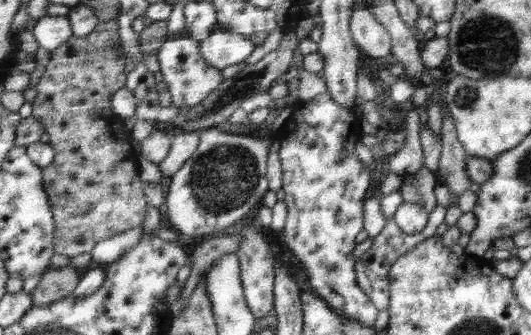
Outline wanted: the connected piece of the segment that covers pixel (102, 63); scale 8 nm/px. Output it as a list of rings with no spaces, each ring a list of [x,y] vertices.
[[[107,21],[107,22],[99,22],[99,25],[94,28],[94,31],[91,32],[91,34],[88,34],[86,37],[77,38],[75,35],[73,35],[73,40],[69,40],[69,44],[65,44],[65,48],[57,48],[55,52],[53,50],[50,53],[50,59],[49,63],[46,66],[46,72],[43,73],[43,76],[41,76],[39,83],[35,87],[35,90],[37,90],[37,98],[35,101],[33,101],[33,113],[32,116],[34,118],[37,118],[44,127],[45,132],[49,134],[51,137],[51,140],[49,140],[49,145],[52,146],[52,148],[56,152],[56,157],[53,160],[52,164],[49,164],[49,166],[46,166],[43,168],[43,179],[44,179],[44,188],[46,190],[46,193],[48,194],[48,200],[50,202],[50,205],[53,208],[53,226],[55,226],[54,232],[54,250],[57,254],[63,254],[63,256],[68,257],[74,257],[78,254],[83,254],[84,252],[90,252],[93,247],[96,246],[97,243],[99,243],[102,240],[108,239],[112,236],[121,236],[125,232],[129,232],[131,228],[141,228],[141,224],[143,224],[144,228],[144,222],[145,222],[145,216],[149,216],[149,192],[145,192],[145,180],[141,180],[141,155],[137,154],[137,144],[133,144],[133,132],[129,132],[129,124],[125,124],[125,119],[122,119],[118,115],[114,115],[112,113],[112,108],[109,106],[109,99],[111,99],[111,95],[113,93],[117,92],[117,90],[123,88],[125,86],[125,72],[123,72],[123,66],[125,66],[125,58],[119,58],[117,54],[119,54],[119,50],[121,50],[121,40],[120,40],[120,25],[118,24],[118,21]]]

